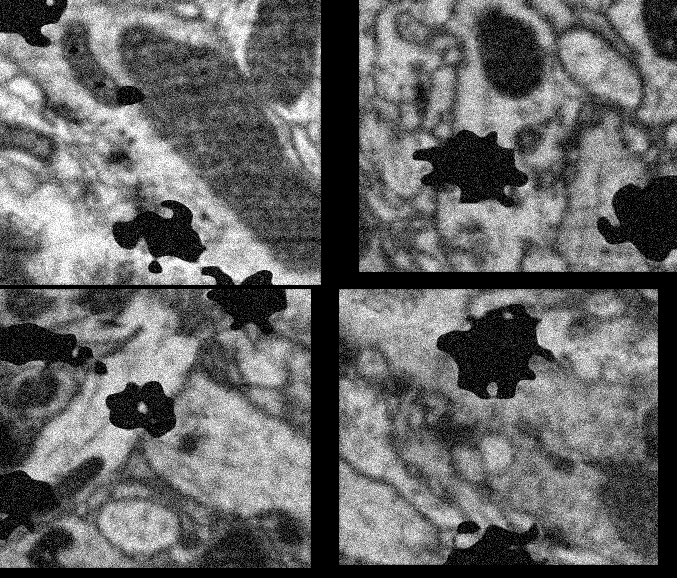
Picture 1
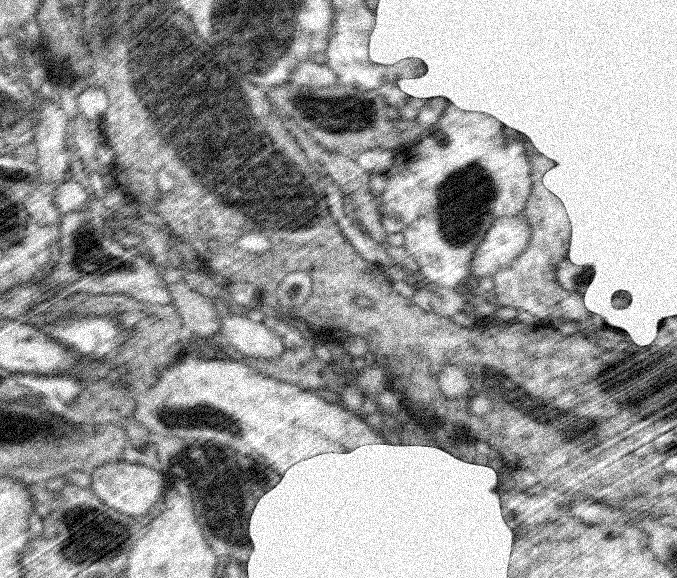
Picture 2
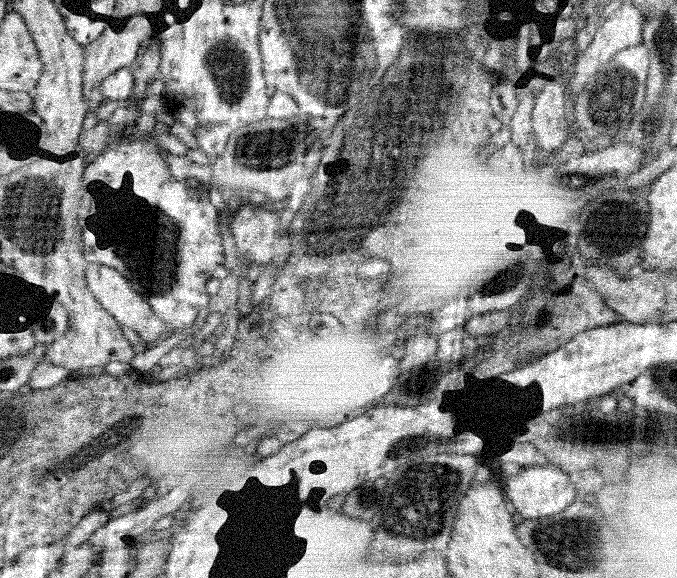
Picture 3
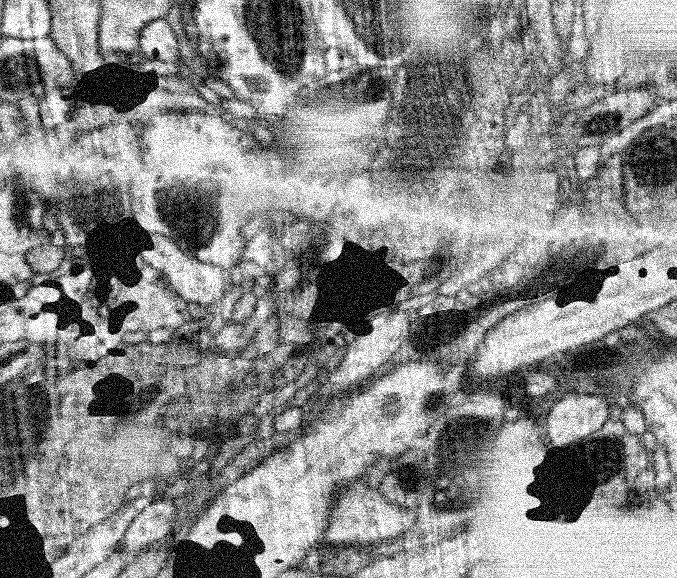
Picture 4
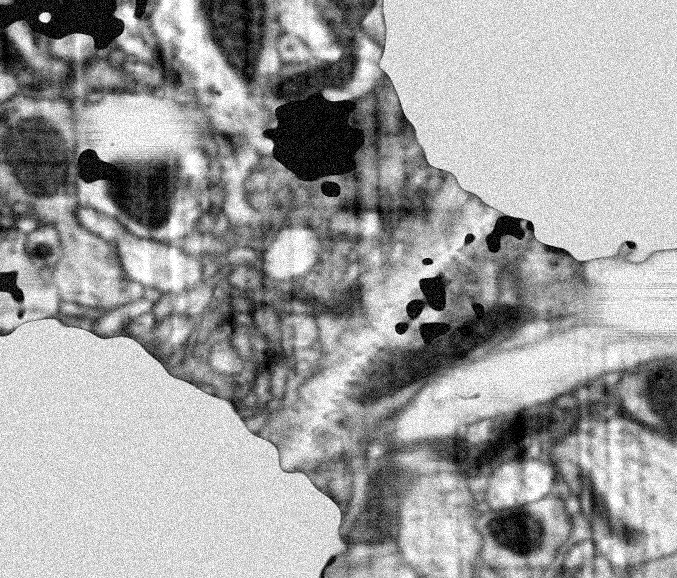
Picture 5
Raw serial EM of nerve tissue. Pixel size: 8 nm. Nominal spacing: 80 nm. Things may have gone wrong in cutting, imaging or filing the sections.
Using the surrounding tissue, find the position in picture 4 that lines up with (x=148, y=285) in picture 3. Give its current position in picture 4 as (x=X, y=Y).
(x=194, y=240)

